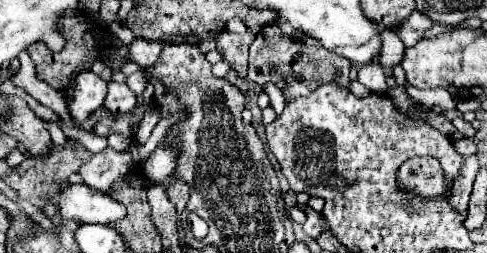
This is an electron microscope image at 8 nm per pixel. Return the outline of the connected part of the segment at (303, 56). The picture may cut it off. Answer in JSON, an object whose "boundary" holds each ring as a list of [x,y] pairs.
{"boundary":[[[262,29],[252,47],[250,47],[250,65],[246,79],[264,85],[268,81],[282,87],[282,83],[288,83],[290,97],[300,97],[312,93],[322,83],[336,83],[338,87],[348,89],[350,87],[350,61],[344,57],[338,57],[336,53],[322,49],[322,43],[318,43],[312,37],[304,37],[304,33],[294,31],[290,37],[284,37],[280,31],[274,35],[266,35],[266,29]]]}

